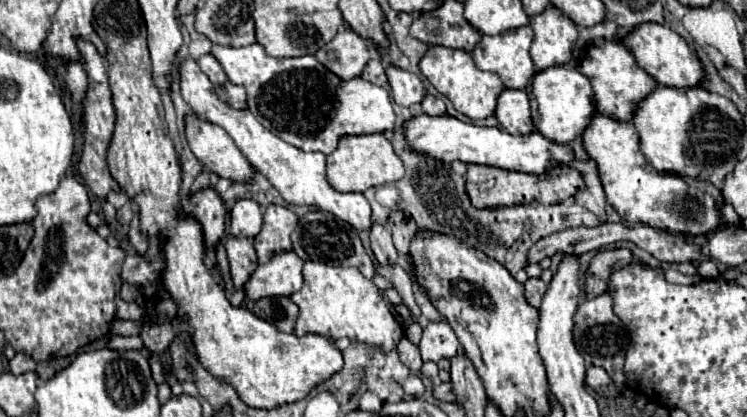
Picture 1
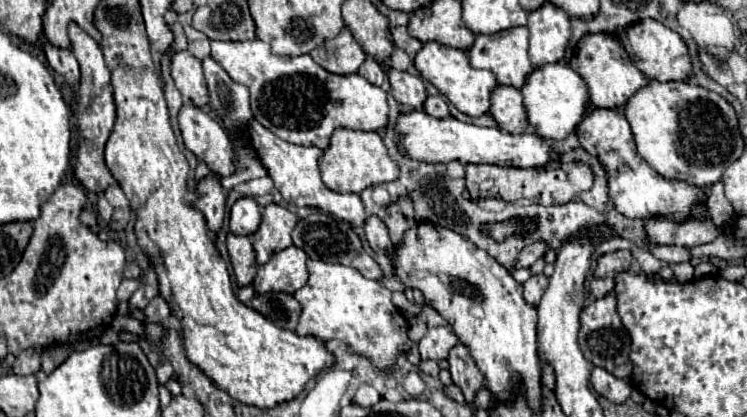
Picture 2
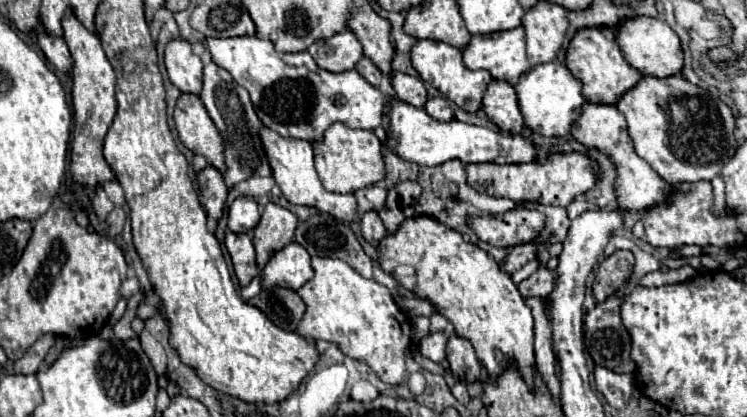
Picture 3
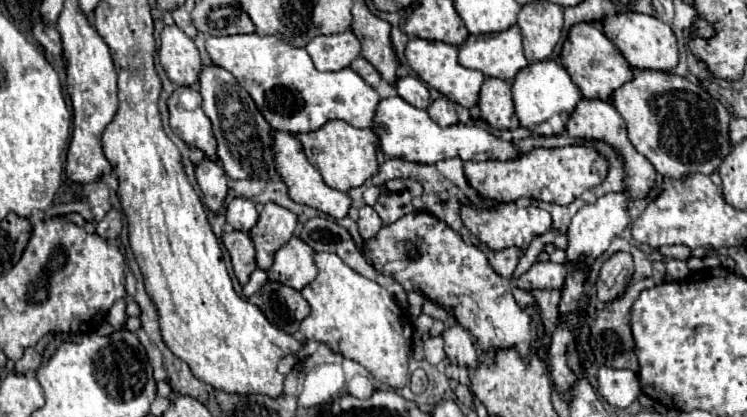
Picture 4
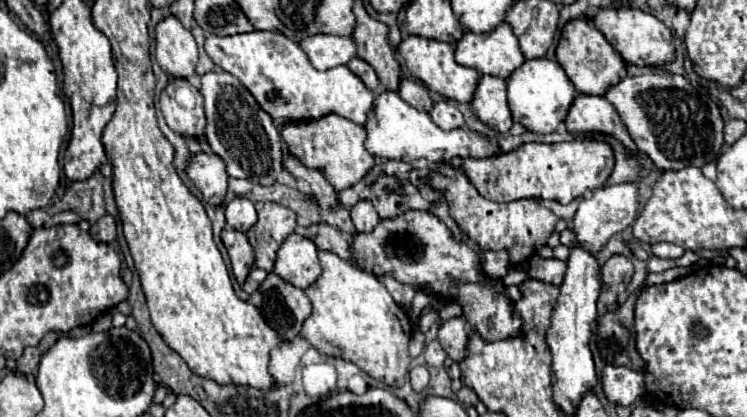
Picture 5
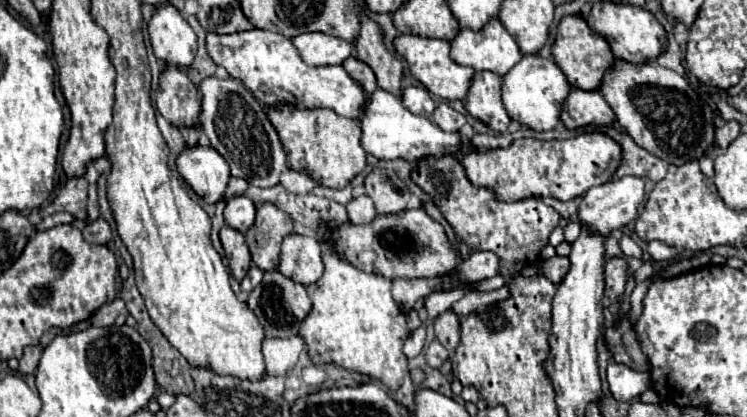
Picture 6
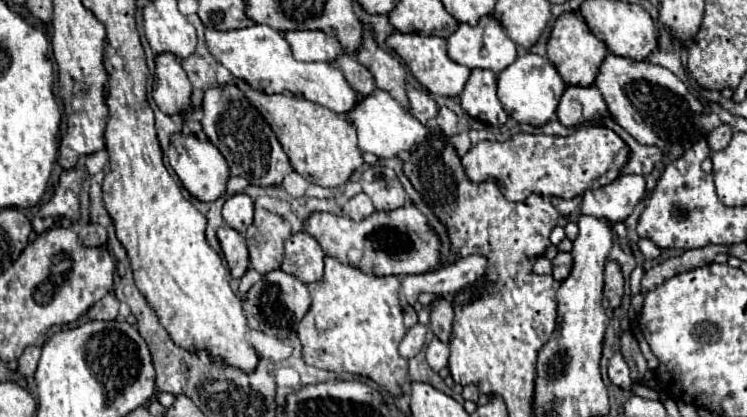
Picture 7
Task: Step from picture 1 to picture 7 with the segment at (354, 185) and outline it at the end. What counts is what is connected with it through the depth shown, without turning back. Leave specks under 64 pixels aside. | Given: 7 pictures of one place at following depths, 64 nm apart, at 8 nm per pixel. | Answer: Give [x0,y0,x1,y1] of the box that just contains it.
[228,78,364,188]

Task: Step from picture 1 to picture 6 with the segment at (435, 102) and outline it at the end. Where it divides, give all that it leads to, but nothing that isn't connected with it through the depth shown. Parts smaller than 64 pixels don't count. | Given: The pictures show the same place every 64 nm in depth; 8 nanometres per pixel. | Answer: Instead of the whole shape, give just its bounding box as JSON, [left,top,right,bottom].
[432,104,466,132]

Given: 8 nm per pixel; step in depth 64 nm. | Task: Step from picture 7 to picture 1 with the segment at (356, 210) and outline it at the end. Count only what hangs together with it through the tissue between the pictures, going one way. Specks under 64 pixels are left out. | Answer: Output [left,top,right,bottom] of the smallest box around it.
[368,222,398,264]

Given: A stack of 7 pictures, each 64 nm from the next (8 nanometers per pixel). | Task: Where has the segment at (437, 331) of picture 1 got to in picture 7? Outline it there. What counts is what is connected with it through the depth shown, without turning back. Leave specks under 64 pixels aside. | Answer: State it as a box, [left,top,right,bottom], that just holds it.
[426,338,448,372]

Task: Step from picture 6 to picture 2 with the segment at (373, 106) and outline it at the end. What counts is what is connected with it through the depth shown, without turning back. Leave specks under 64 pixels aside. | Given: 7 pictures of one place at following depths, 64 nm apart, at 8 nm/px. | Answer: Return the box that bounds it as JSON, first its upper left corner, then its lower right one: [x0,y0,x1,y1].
[396,110,558,168]

